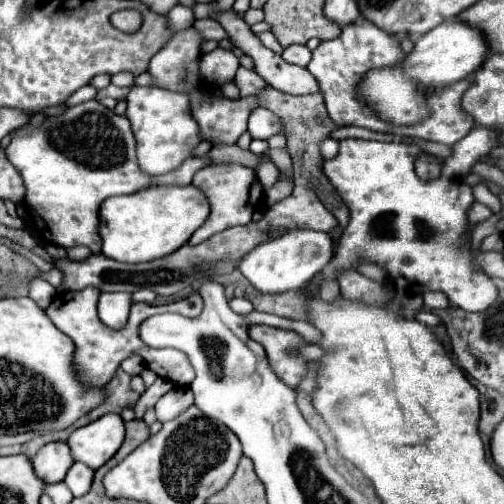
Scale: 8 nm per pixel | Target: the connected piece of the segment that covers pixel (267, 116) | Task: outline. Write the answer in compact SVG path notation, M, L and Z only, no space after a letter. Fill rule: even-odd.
M256 107L248 117L248 133L256 139L270 139L272 135L286 133L286 131L282 119L276 113L264 107Z

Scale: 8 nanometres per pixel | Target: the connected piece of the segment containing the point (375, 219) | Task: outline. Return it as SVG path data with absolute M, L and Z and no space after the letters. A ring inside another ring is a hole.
M344 139L344 141L340 141L340 153L338 153L338 157L334 157L330 161L324 161L322 167L324 167L326 177L336 187L336 191L342 195L344 203L350 209L350 225L346 227L346 231L340 237L338 249L334 253L334 259L322 271L322 279L334 279L338 269L352 269L360 259L366 259L366 261L378 263L380 267L384 267L392 279L396 279L400 275L400 277L406 277L412 283L420 283L424 289L426 289L426 285L434 285L434 291L446 293L446 297L450 299L450 305L454 305L454 307L460 307L464 311L486 311L498 299L498 287L494 285L492 277L478 267L478 257L472 251L472 229L474 229L474 225L468 219L468 211L470 211L472 203L475 202L473 193L470 193L468 185L456 183L456 181L450 181L450 179L444 179L444 177L438 177L438 179L432 179L432 181L420 179L414 173L414 155L418 155L418 153L420 153L418 147L406 145L406 143L380 143L380 141L364 141L364 139Z

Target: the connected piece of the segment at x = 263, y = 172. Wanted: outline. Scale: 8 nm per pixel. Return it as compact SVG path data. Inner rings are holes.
M264 155L264 163L258 167L258 179L264 185L264 189L270 189L278 181L278 175L280 173L278 173L276 165L270 159L266 159L266 155Z

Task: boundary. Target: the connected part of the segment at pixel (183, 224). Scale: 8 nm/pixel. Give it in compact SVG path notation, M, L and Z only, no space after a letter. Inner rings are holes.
M192 185L150 187L150 189L142 189L138 193L132 193L132 195L110 197L100 205L100 213L98 213L98 217L100 217L98 233L102 237L102 255L122 261L122 263L146 263L156 257L166 257L166 255L174 253L176 249L180 249L190 239L190 235L206 221L208 213L210 213L210 209L208 209L206 197Z

